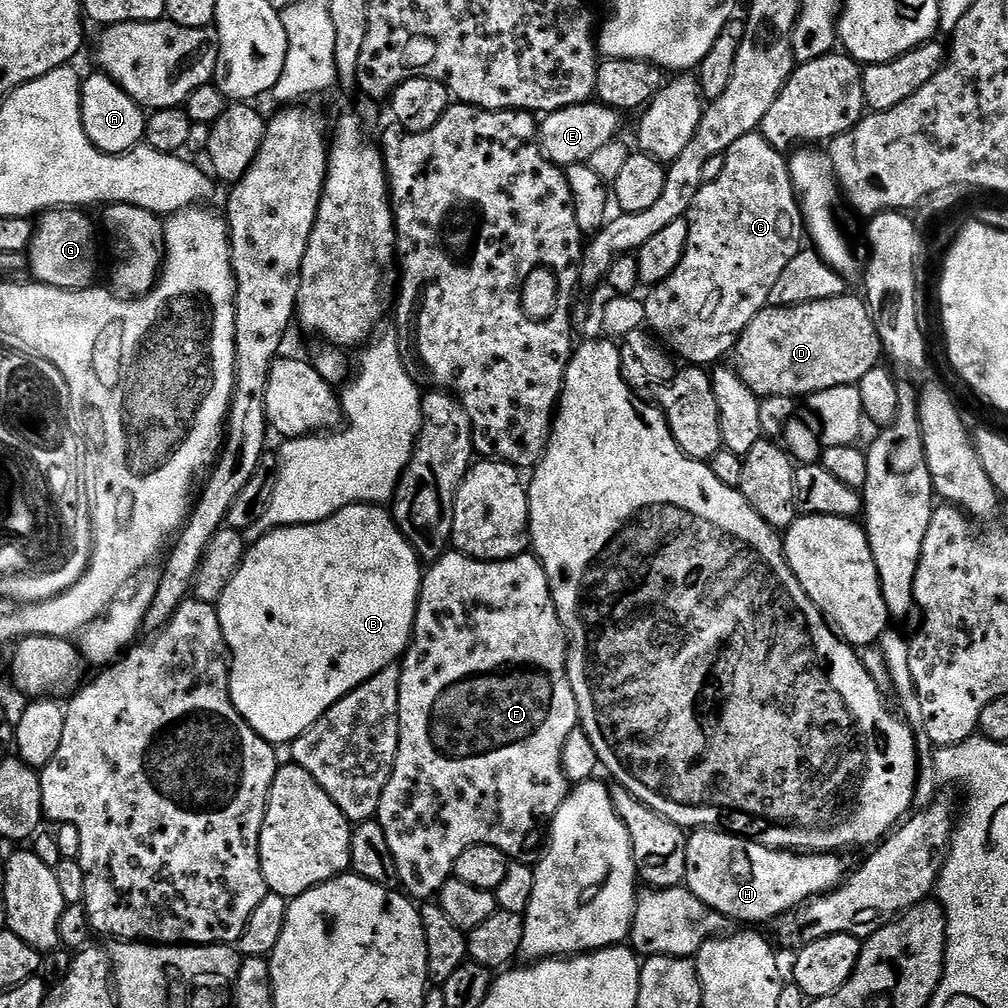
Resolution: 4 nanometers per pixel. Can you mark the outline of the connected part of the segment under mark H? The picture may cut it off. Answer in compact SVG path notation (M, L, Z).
M702 828L693 831L684 841L684 878L683 883L706 906L715 912L721 912L729 921L741 920L744 926L760 926L774 922L793 908L807 904L814 896L822 896L831 892L843 881L846 867L836 854L801 854L785 852L782 848L767 848L755 844L753 840L745 840L742 836L734 836L731 832L716 828Z

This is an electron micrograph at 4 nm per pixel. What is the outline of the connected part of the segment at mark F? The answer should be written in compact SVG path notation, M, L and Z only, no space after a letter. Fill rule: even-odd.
M449 550L431 565L423 573L420 581L420 597L418 598L418 606L416 607L416 621L412 627L412 642L408 645L408 651L402 657L402 667L400 668L400 689L398 690L398 722L400 723L400 737L398 738L398 754L396 761L392 767L390 778L386 782L386 790L382 790L382 798L380 805L376 811L375 819L379 820L382 826L382 834L386 834L386 846L390 846L390 854L394 858L394 866L396 867L395 879L400 880L399 887L413 901L428 902L439 893L440 888L447 880L453 879L452 871L454 870L454 862L458 862L458 854L462 854L462 850L466 850L470 846L478 846L485 844L486 846L498 846L498 850L502 850L510 858L520 858L524 852L524 847L528 844L528 839L536 832L536 827L540 823L551 821L552 815L562 806L562 802L568 798L570 785L567 778L564 777L564 771L560 765L562 758L562 746L566 742L566 738L570 738L570 734L577 731L580 723L580 715L578 714L578 706L574 698L574 690L568 681L568 637L565 633L562 622L556 613L556 604L552 601L550 594L550 586L548 579L544 573L544 567L535 555L525 554L523 556L515 556L512 560L474 560L470 556L464 556L461 552Z

